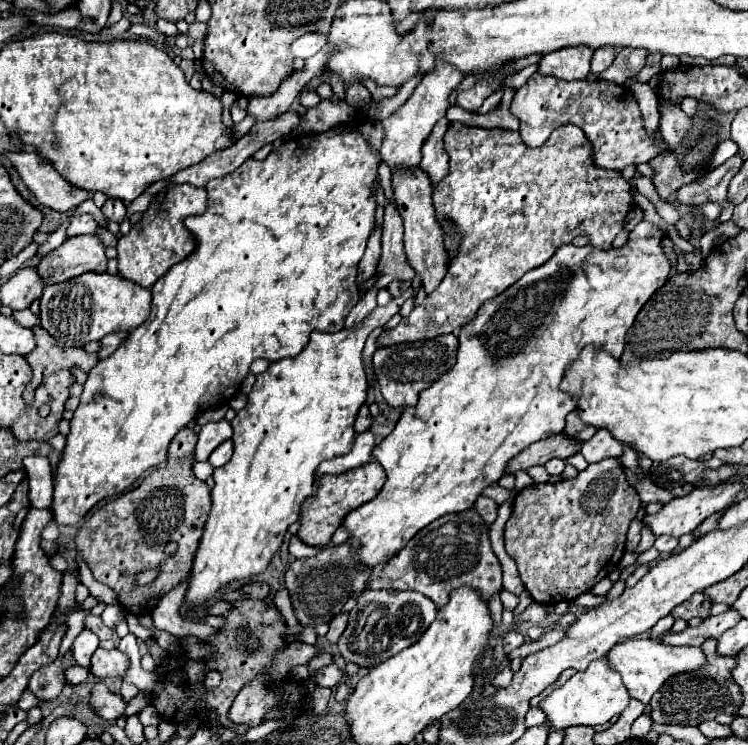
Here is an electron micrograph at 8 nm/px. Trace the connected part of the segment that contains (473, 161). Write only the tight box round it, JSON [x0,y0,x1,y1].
[377,122,635,346]

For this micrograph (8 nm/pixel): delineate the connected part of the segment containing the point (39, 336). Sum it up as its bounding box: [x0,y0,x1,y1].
[23,326,97,404]

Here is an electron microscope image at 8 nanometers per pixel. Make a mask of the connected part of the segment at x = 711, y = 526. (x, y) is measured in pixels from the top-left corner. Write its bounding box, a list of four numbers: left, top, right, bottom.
[693,512,721,540]

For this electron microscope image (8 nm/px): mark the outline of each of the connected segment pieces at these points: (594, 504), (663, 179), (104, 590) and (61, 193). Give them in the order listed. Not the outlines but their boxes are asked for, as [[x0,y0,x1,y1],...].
[[505,458,639,606],[653,150,683,200],[77,555,118,604],[5,152,89,212]]

